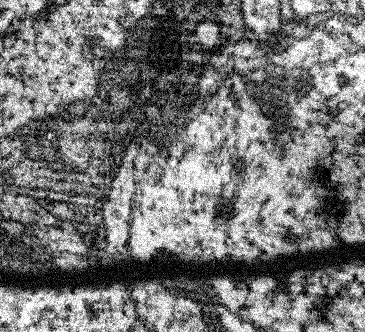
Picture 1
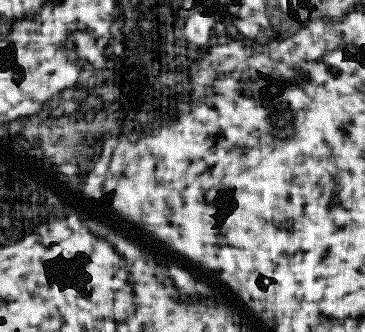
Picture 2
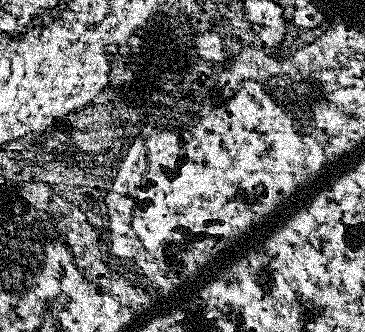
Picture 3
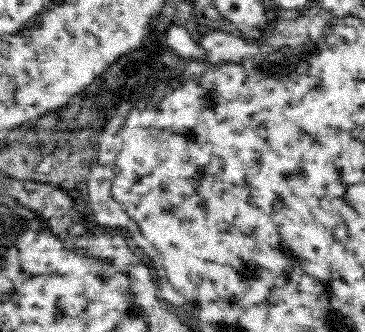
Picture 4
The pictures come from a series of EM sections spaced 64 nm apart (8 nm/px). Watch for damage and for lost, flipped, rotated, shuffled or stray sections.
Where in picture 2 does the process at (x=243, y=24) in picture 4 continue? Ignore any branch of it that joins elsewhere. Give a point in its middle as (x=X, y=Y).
(x=248, y=10)

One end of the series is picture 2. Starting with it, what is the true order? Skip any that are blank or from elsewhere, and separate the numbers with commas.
2, 1, 3, 4

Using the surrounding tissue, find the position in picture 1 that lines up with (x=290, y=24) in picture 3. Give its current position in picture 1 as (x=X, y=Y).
(x=281, y=12)

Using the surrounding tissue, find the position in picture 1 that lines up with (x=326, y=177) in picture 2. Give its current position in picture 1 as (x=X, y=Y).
(x=318, y=182)

